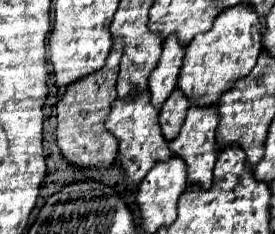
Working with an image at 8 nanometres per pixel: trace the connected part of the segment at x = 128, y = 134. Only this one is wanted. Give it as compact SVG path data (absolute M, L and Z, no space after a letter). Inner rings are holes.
M139 93L137 97L127 99L115 99L111 113L105 121L105 129L115 135L119 143L119 165L123 169L123 183L129 187L137 187L145 175L153 169L159 161L169 161L171 151L167 147L167 141L159 127L159 113L149 101L149 93Z

